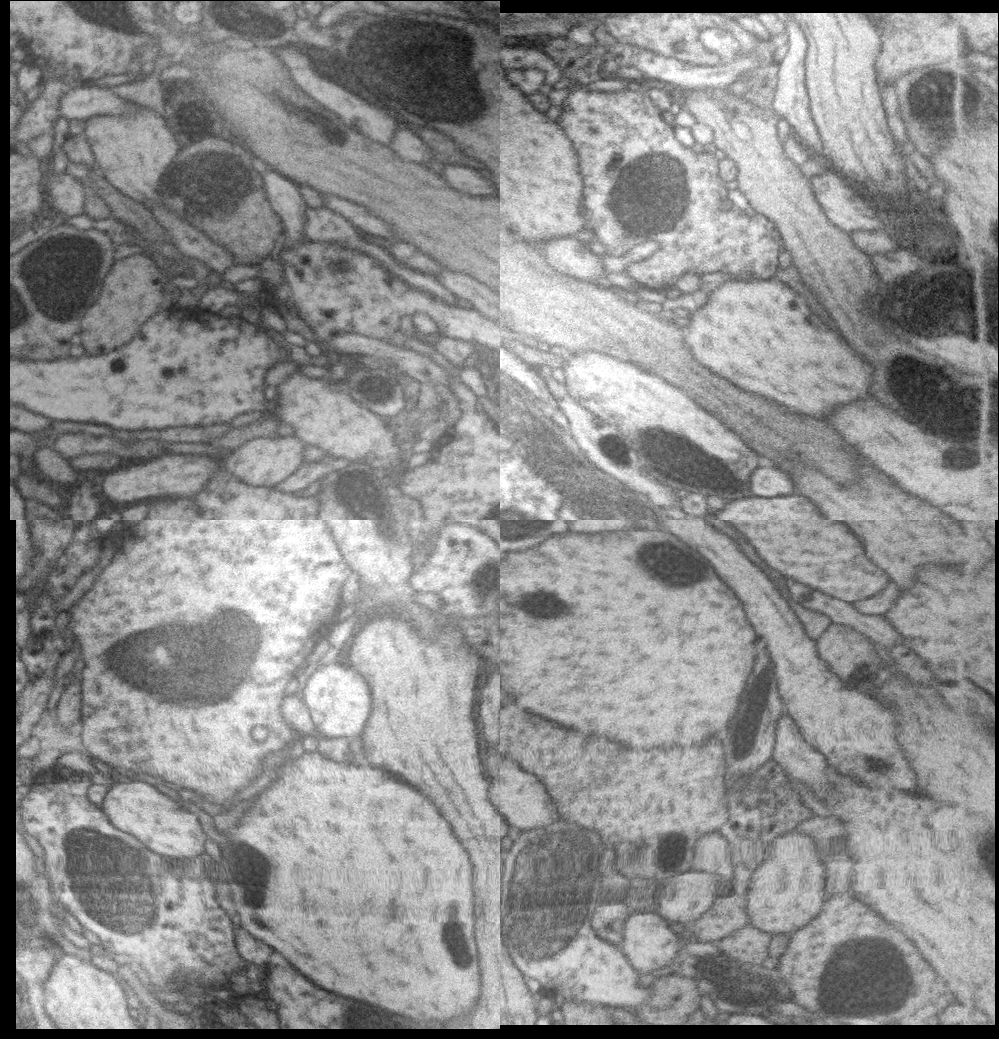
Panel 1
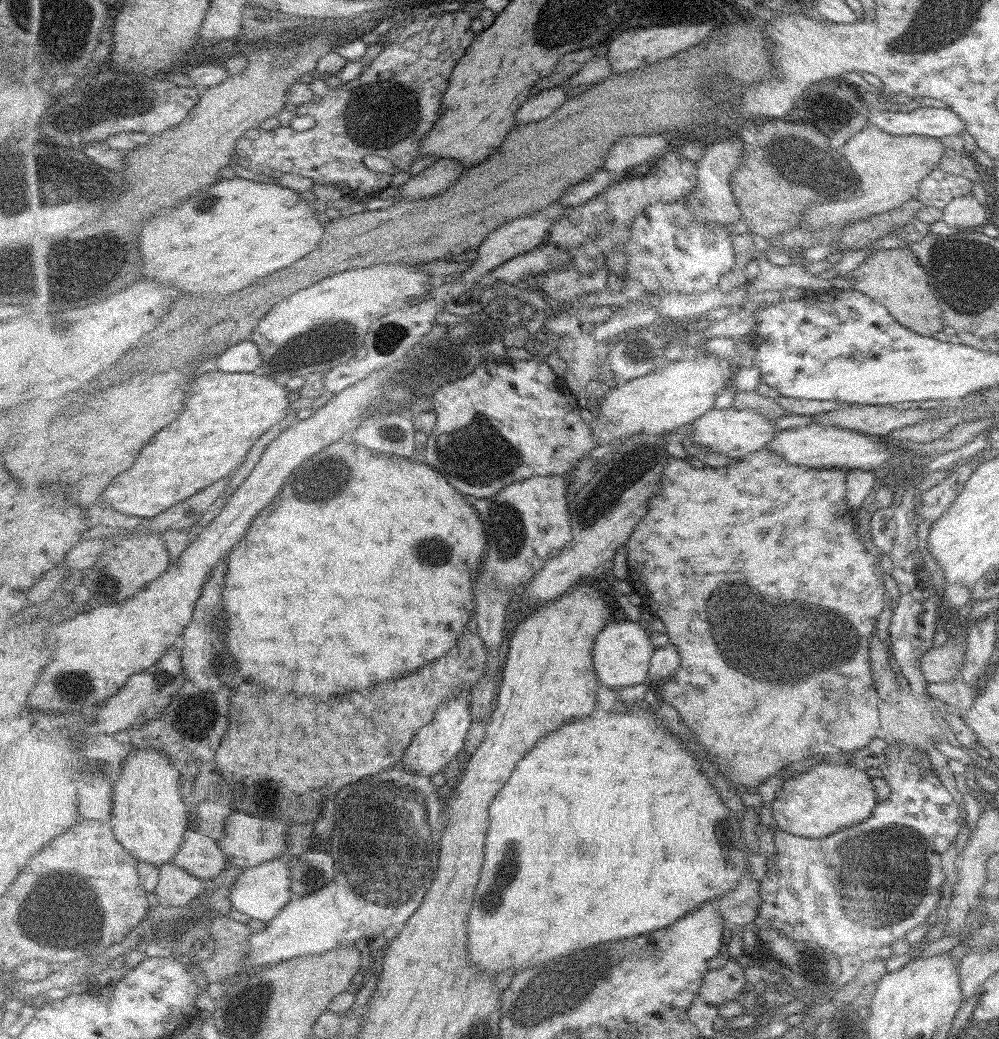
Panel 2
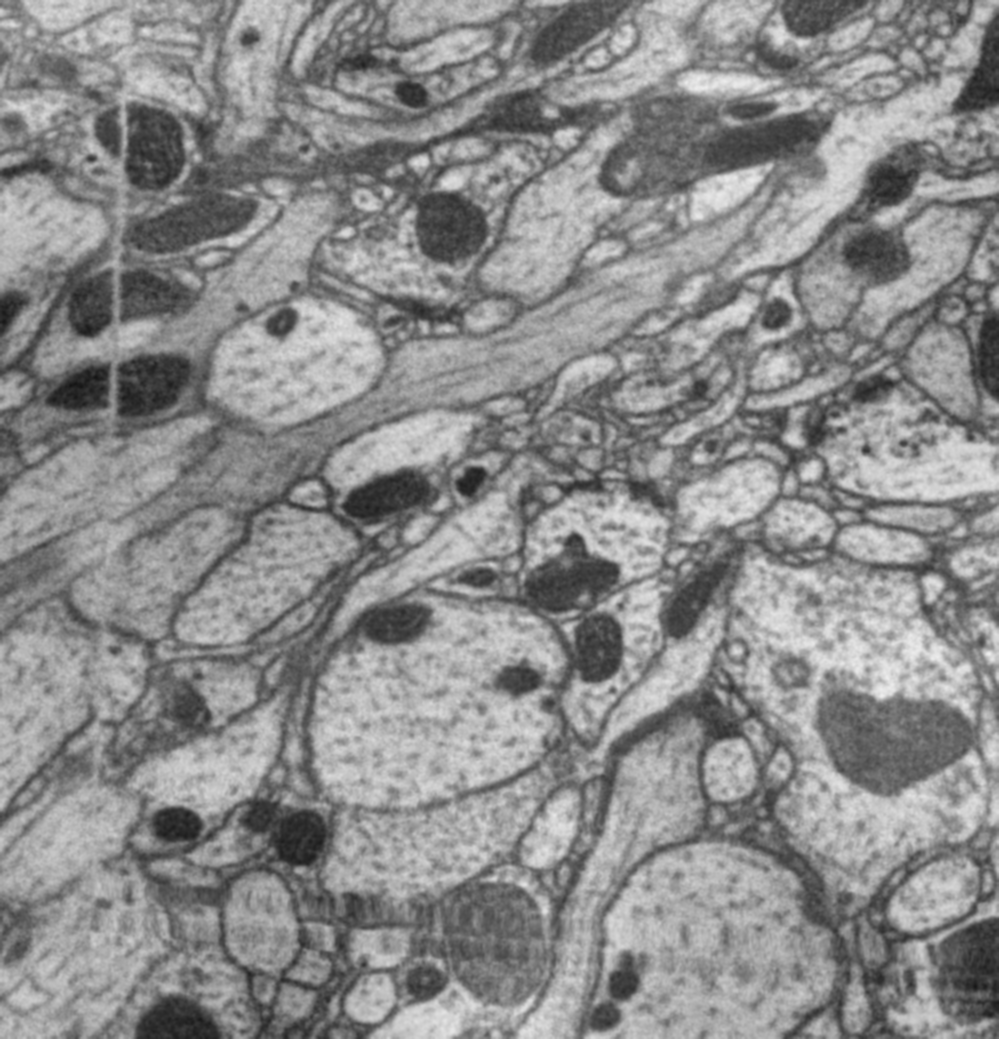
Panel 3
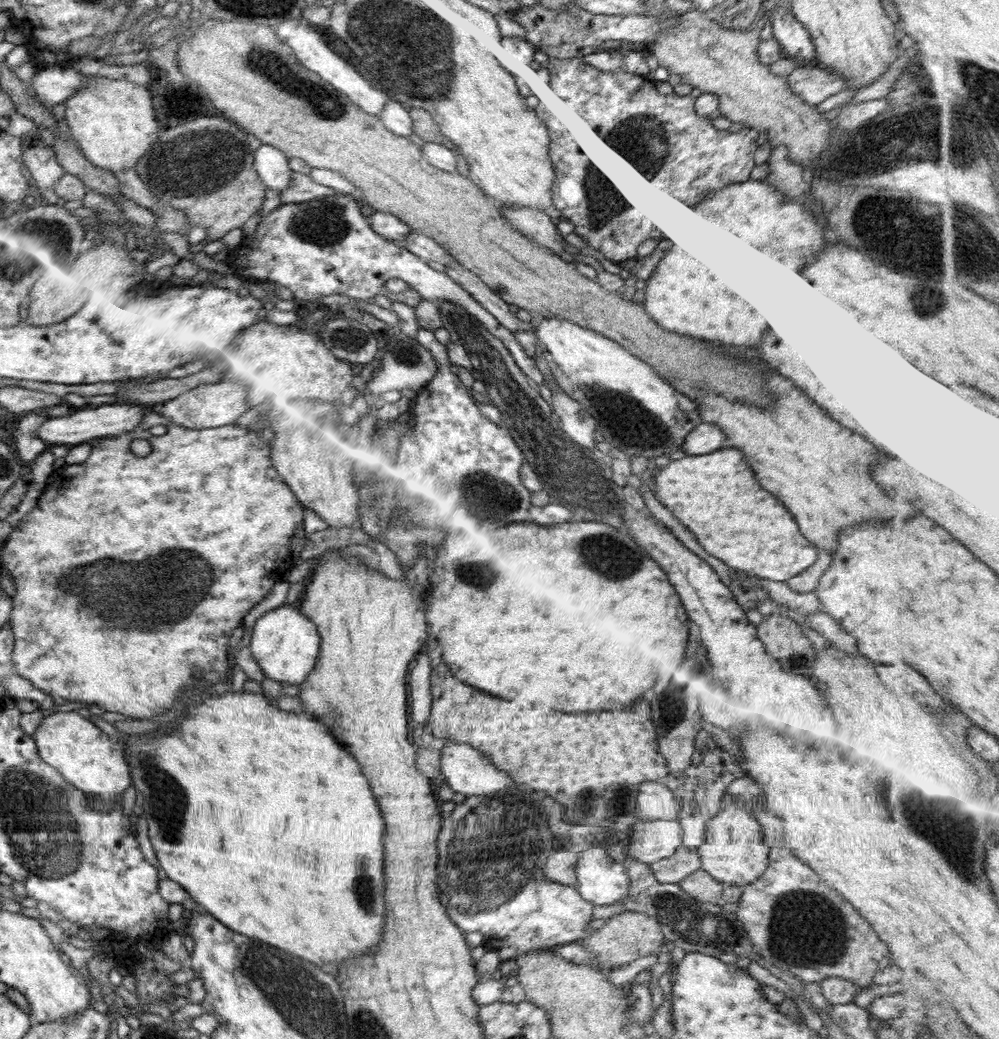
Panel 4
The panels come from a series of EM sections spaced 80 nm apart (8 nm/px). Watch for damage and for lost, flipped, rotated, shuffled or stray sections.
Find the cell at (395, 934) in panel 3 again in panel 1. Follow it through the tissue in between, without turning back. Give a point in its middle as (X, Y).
(683, 898)

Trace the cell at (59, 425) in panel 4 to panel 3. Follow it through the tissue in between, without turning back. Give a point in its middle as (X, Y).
(880, 546)

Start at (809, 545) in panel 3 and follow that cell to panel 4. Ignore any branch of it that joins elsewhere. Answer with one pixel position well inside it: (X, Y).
(205, 407)

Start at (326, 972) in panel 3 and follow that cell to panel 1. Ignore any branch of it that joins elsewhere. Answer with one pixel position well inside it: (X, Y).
(725, 917)

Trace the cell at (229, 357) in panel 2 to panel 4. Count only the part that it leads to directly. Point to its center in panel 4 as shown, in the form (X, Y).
(700, 439)

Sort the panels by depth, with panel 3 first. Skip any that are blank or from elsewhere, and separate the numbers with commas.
3, 2, 1, 4

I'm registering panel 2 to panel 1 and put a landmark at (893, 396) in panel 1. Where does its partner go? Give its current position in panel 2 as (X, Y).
(131, 265)

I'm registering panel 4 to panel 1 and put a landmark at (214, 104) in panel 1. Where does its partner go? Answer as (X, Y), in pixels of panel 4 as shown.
(209, 85)

